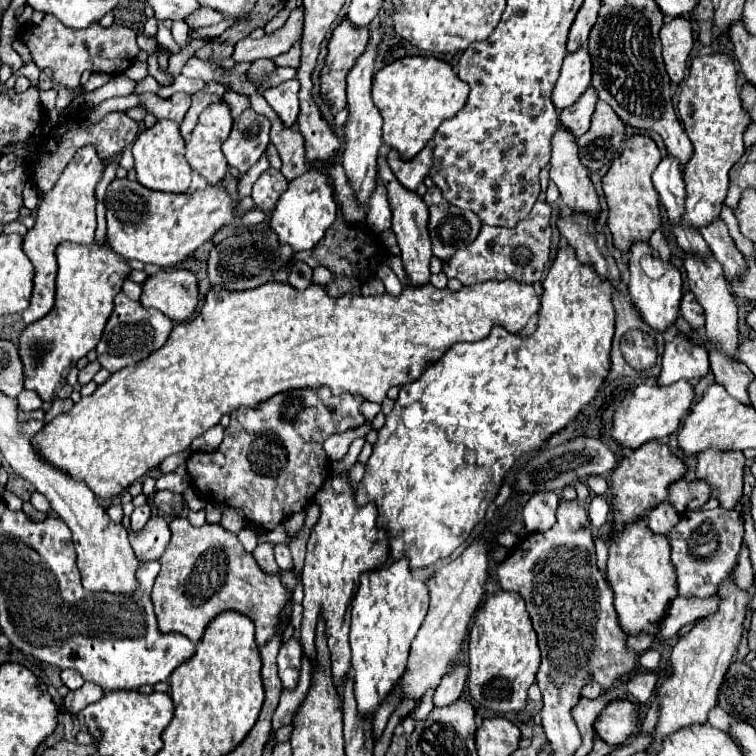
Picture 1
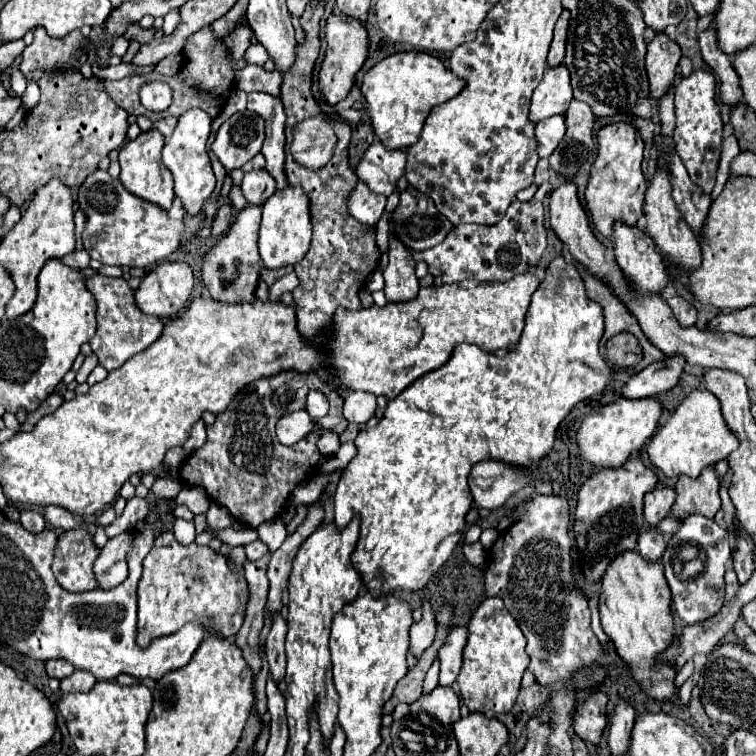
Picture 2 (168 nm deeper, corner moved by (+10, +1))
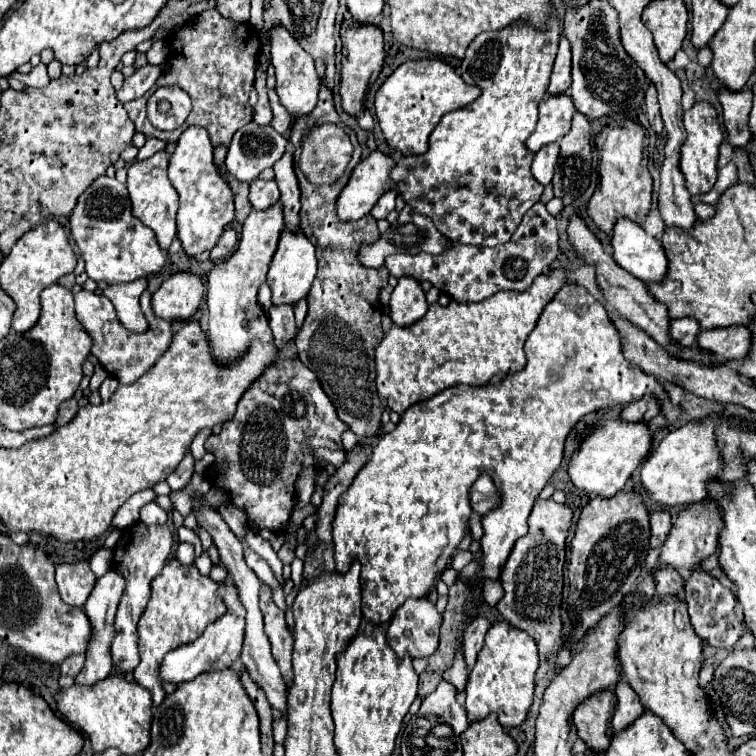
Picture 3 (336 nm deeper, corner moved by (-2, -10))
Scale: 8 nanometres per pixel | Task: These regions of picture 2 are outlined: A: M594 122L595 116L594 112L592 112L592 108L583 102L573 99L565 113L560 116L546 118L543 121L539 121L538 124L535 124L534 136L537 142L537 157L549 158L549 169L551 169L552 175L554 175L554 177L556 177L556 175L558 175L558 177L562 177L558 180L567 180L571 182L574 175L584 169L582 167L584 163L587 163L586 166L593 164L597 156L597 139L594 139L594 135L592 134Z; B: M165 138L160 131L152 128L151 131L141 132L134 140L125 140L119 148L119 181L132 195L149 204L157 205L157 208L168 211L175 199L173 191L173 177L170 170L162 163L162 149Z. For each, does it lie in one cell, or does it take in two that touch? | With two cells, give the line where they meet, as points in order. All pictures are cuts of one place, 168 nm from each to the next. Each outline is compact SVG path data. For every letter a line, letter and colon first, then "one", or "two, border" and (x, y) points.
A: two, border (563, 114), (564, 133), (549, 157)
B: one

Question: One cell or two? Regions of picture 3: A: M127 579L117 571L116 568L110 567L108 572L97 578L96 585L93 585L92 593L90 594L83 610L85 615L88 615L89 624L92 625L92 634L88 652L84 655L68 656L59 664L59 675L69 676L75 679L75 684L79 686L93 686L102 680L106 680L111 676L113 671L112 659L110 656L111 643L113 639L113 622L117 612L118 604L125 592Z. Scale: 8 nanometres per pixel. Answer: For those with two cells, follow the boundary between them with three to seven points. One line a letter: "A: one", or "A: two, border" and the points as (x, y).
A: two, border (85, 657), (81, 670), (75, 679)

